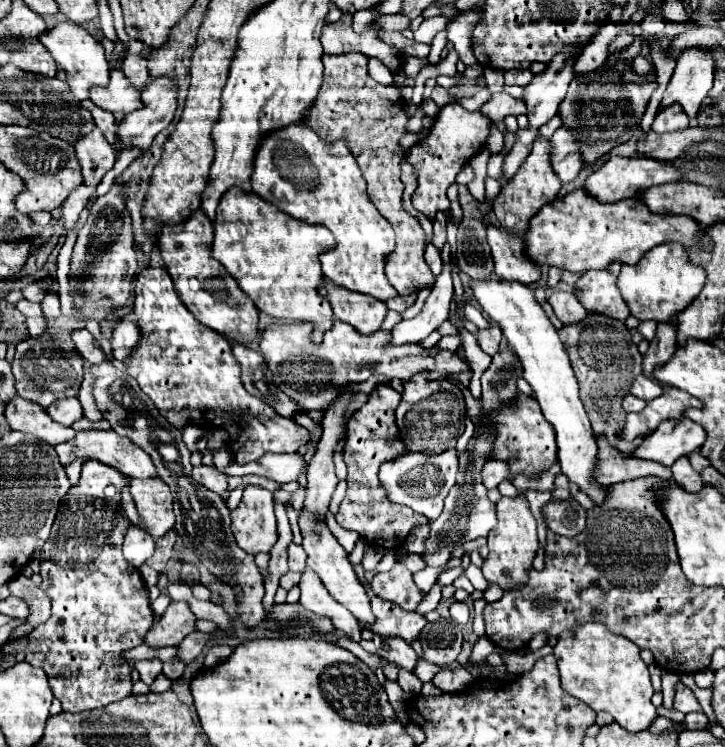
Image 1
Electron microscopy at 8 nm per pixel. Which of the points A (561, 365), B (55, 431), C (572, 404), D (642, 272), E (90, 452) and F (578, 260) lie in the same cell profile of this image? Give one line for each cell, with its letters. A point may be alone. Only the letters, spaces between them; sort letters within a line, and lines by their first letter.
A C
B
D
E
F

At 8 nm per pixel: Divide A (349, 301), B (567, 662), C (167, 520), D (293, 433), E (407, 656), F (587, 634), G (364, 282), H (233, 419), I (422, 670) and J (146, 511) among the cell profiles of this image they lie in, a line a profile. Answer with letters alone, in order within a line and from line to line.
A
B F
C J
D H
E
G
I

